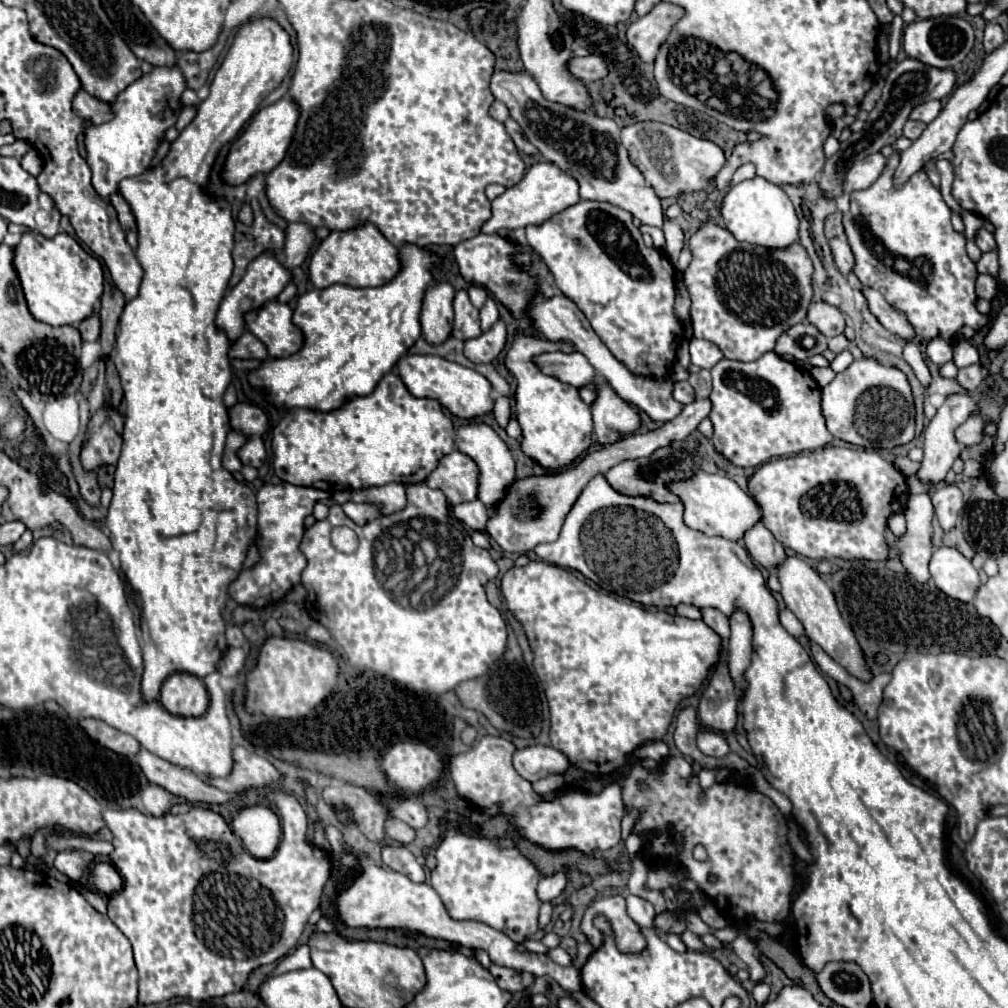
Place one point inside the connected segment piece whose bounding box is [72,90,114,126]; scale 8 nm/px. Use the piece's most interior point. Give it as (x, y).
(86, 107)

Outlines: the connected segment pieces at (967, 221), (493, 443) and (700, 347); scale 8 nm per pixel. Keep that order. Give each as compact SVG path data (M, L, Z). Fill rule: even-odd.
M962 210L962 220L964 220L964 226L966 226L966 238L974 238L974 234L976 234L976 230L984 224L984 220L980 218L980 216L976 216L974 212L970 212L970 210Z
M466 424L466 426L460 426L456 430L456 438L454 438L454 444L456 444L456 450L460 450L462 454L470 456L478 470L480 470L480 476L478 476L478 500L490 510L494 512L500 504L500 500L506 498L506 492L508 488L514 484L516 480L516 474L514 474L514 458L508 450L508 446L502 442L502 438L486 424Z
M692 338L690 340L690 360L692 360L692 364L710 370L722 358L724 358L724 354L722 354L722 350L714 342L700 340L700 338Z

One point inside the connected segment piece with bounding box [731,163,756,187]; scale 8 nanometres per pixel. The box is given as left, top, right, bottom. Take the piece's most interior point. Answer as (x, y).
(746, 171)

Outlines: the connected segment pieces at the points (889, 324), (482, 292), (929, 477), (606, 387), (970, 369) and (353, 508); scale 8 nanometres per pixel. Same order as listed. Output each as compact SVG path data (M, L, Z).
M864 288L862 292L864 292L866 300L868 300L868 306L870 306L872 314L880 320L880 324L882 324L886 330L890 330L892 334L900 336L900 338L906 340L906 342L914 340L916 332L914 332L914 328L912 328L912 324L908 322L908 318L906 318L904 312L900 312L900 310L896 310L892 304L888 304L888 302L884 300L884 296L882 296L878 290L874 290L874 288Z
M470 286L470 288L468 288L468 294L470 294L472 304L478 306L478 308L482 308L484 302L486 302L486 298L488 298L486 288L482 288L482 286Z
M954 394L954 396L946 398L946 402L938 408L936 416L926 426L926 430L924 430L924 460L922 460L920 470L916 472L916 478L922 484L926 484L930 490L936 488L944 480L946 472L952 468L952 462L958 458L962 448L960 448L960 442L956 440L954 432L962 422L966 422L966 418L970 416L972 410L976 410L976 404L972 402L972 398L968 394L964 394L964 396Z
M606 380L596 384L596 400L592 402L592 416L594 416L596 442L600 446L614 444L634 434L642 426L638 408L622 400Z
M972 364L972 366L966 366L962 370L958 370L958 376L956 376L958 384L968 390L968 392L974 392L980 384L982 384L982 372L980 372L980 364Z
M350 500L342 508L344 508L346 516L352 518L356 524L366 524L366 522L376 520L376 518L382 516L380 508L376 504L372 504L372 502L360 502L360 504L356 504L356 502Z

